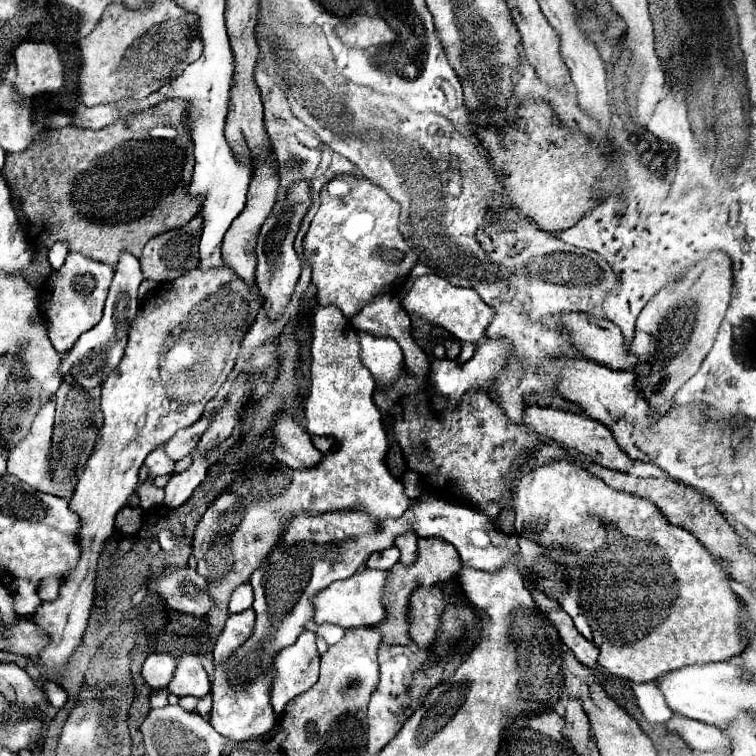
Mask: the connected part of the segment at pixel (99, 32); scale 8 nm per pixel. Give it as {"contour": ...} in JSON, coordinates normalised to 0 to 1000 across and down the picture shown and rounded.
{"contour":[[[216,1],[189,17],[171,15],[163,7],[144,7],[128,36],[102,54],[107,73],[104,128],[110,139],[136,139],[168,131],[189,131],[213,118],[245,89],[266,73],[266,65],[253,67],[258,49],[258,20],[245,17],[229,1]]]}

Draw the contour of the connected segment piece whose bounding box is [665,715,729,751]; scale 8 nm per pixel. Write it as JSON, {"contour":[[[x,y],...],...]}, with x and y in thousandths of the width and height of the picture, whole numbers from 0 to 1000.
{"contour":[[[890,946],[880,962],[896,970],[914,991],[922,993],[954,993],[964,985],[962,975],[943,959],[922,956],[919,951],[906,951],[901,946]]]}

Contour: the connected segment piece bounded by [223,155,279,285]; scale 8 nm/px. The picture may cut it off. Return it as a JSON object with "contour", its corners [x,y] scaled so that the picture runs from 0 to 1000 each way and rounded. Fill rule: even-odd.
{"contour":[[[356,205],[351,210],[343,210],[335,226],[335,237],[329,245],[329,258],[327,258],[327,271],[319,279],[319,284],[308,292],[303,306],[298,308],[295,316],[295,345],[298,353],[308,356],[313,366],[324,369],[324,374],[337,377],[337,353],[340,353],[340,337],[337,337],[337,321],[340,321],[340,308],[343,300],[351,295],[356,287],[364,266],[366,266],[366,250],[369,250],[369,231],[366,231],[366,213],[364,205]]]}

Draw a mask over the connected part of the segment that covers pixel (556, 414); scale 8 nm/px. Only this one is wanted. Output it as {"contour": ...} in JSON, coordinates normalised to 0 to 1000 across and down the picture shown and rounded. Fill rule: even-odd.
{"contour":[[[697,538],[692,557],[697,565],[702,565],[710,575],[726,578],[737,586],[742,586],[750,594],[761,594],[774,604],[782,604],[787,612],[803,618],[803,620],[813,620],[813,623],[829,623],[835,615],[835,607],[827,602],[827,597],[813,586],[808,570],[787,557],[779,554],[774,549],[763,549],[763,546],[750,546],[750,544],[739,544],[739,541],[729,541],[729,538]]]}

